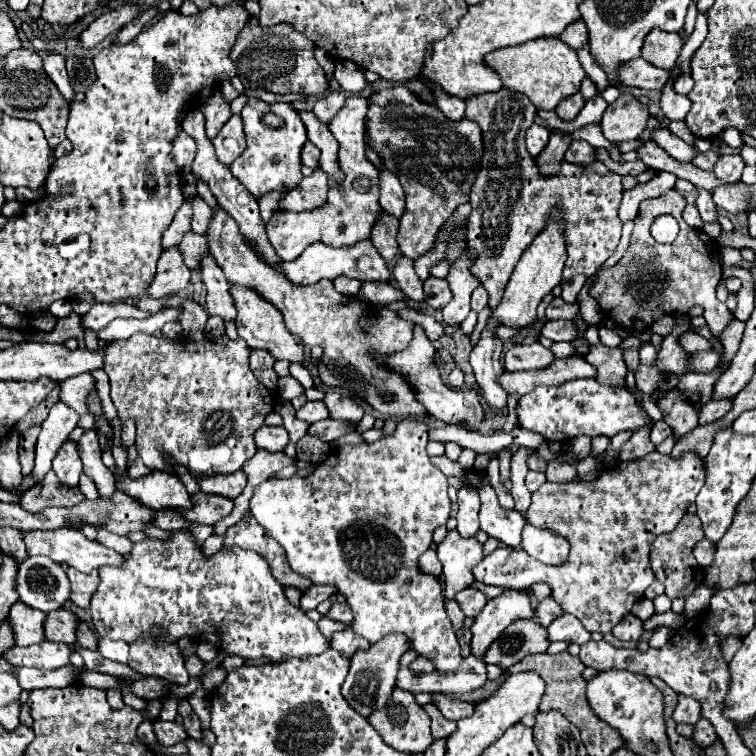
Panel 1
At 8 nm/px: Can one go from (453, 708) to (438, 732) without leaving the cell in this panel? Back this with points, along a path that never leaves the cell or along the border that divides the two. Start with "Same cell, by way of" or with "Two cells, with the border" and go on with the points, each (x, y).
Two cells, with the border (433, 702), (440, 709), (440, 712), (448, 720), (456, 722)

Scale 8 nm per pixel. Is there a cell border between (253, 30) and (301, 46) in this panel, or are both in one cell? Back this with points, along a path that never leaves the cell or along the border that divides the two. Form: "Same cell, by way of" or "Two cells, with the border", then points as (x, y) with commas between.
Same cell, by way of (277, 42)

